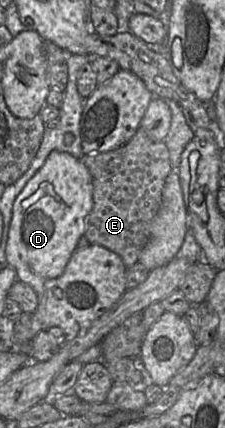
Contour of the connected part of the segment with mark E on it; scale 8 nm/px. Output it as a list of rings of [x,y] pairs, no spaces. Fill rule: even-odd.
[[[142,127],[121,147],[104,153],[84,155],[80,161],[88,168],[93,185],[93,208],[86,221],[84,237],[118,254],[126,267],[139,261],[139,255],[149,240],[152,222],[160,208],[165,180],[173,167],[164,141],[151,139]]]

